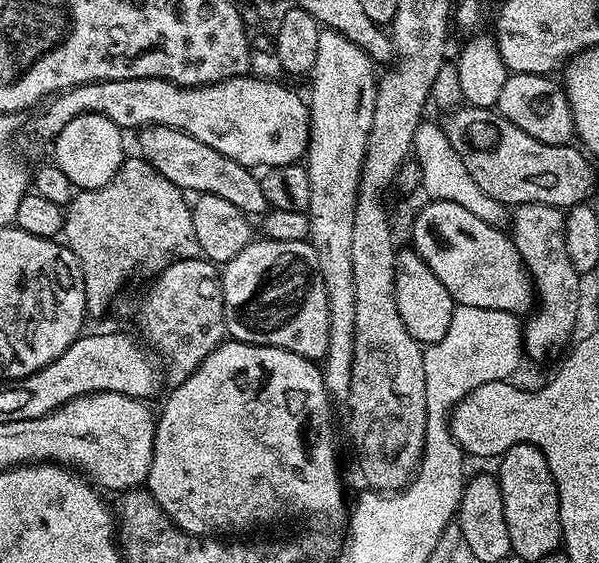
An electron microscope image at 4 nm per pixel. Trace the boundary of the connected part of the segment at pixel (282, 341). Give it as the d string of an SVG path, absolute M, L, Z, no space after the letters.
M267 238L253 239L223 265L220 285L224 299L224 327L231 339L281 348L284 353L294 353L301 361L323 361L330 346L330 306L326 298L326 282L322 280L318 258L308 240L282 242Z

